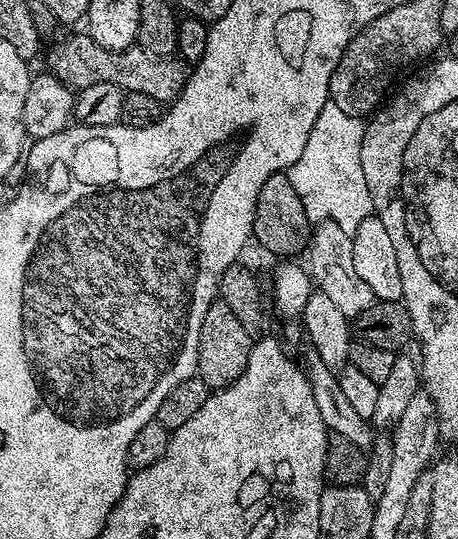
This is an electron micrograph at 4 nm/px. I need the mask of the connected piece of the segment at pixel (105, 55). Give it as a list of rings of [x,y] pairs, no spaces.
[[[86,33],[61,40],[48,53],[47,63],[51,74],[72,89],[108,83],[117,85],[125,93],[146,93],[148,97],[153,97],[164,105],[170,105],[179,98],[183,84],[189,81],[193,70],[190,63],[180,62],[178,58],[170,55],[149,53],[149,49],[138,45],[132,45],[123,51],[110,51],[97,45],[97,41],[93,41]]]

